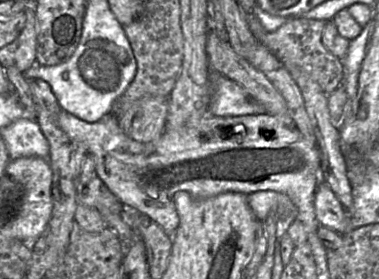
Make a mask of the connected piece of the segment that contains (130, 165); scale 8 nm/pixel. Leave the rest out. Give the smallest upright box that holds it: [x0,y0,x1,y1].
[59,109,320,238]

